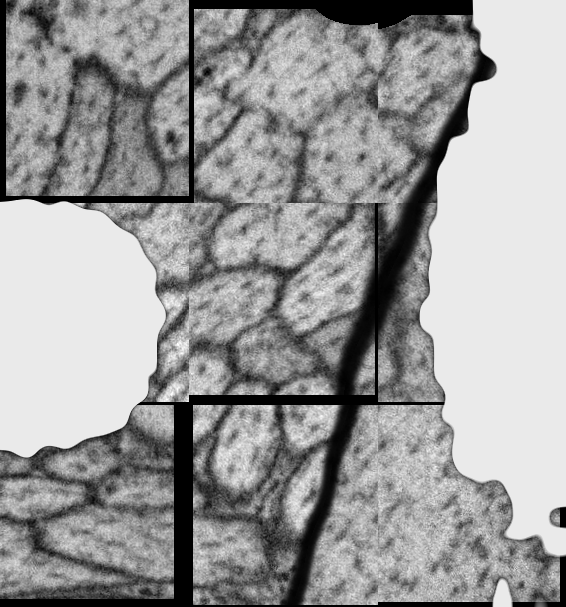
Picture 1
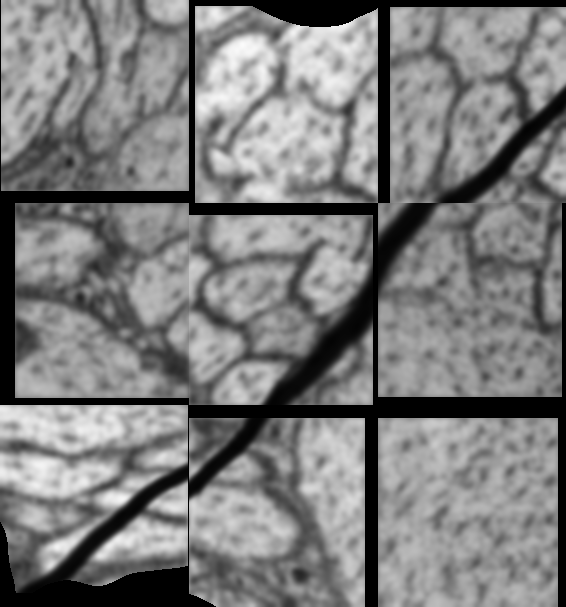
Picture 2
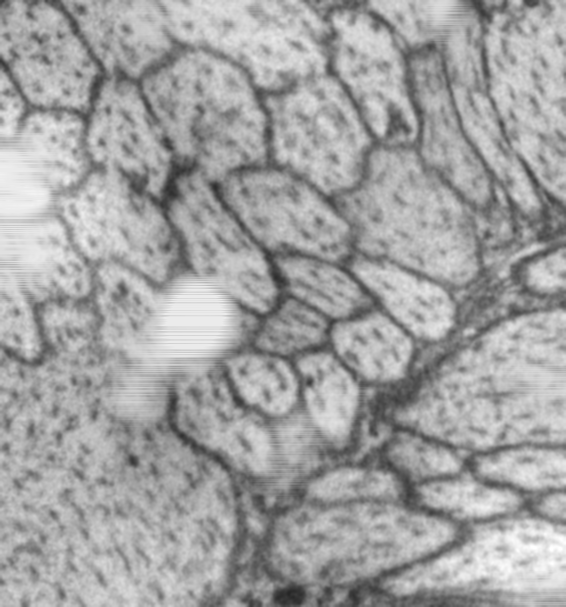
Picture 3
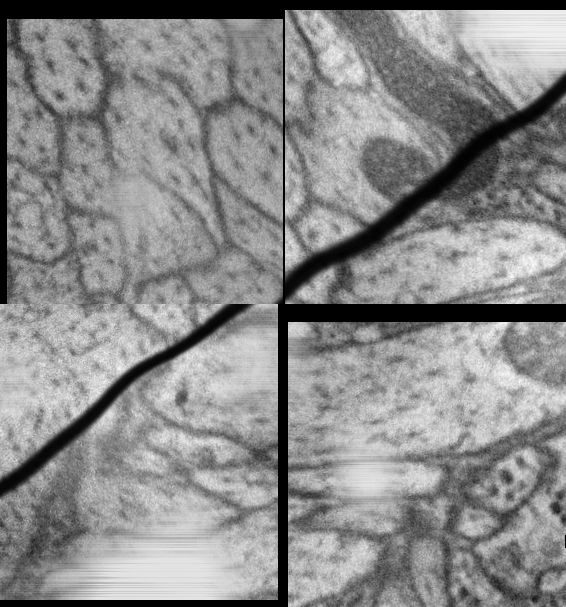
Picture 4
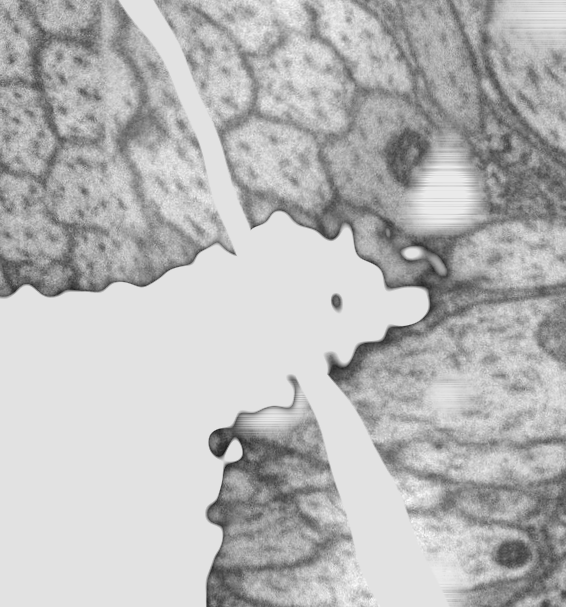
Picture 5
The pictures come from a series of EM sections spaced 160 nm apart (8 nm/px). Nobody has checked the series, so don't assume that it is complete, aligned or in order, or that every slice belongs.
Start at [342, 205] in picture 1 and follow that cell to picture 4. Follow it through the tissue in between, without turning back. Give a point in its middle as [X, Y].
[258, 158]

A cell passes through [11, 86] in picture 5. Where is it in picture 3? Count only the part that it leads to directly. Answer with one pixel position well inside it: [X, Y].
[53, 139]

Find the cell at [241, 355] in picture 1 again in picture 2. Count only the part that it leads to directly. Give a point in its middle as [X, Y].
[282, 334]

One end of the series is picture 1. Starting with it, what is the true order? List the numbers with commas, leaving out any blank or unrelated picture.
1, 3, 2, 5, 4

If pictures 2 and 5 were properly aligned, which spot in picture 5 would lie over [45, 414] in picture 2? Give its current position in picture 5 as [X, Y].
[542, 405]

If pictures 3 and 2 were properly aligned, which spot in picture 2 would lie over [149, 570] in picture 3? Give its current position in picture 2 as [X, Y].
[383, 575]

